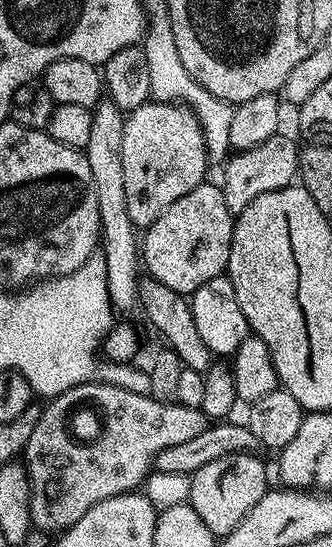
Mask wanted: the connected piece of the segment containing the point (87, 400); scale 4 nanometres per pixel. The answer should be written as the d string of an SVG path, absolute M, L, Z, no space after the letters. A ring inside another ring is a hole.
M100 381L75 385L46 403L49 404L41 407L39 425L35 425L23 452L30 483L30 521L37 531L67 531L99 501L136 492L145 474L154 470L159 451L192 441L211 425L209 416L196 407L178 402L160 403L149 394L131 393Z

